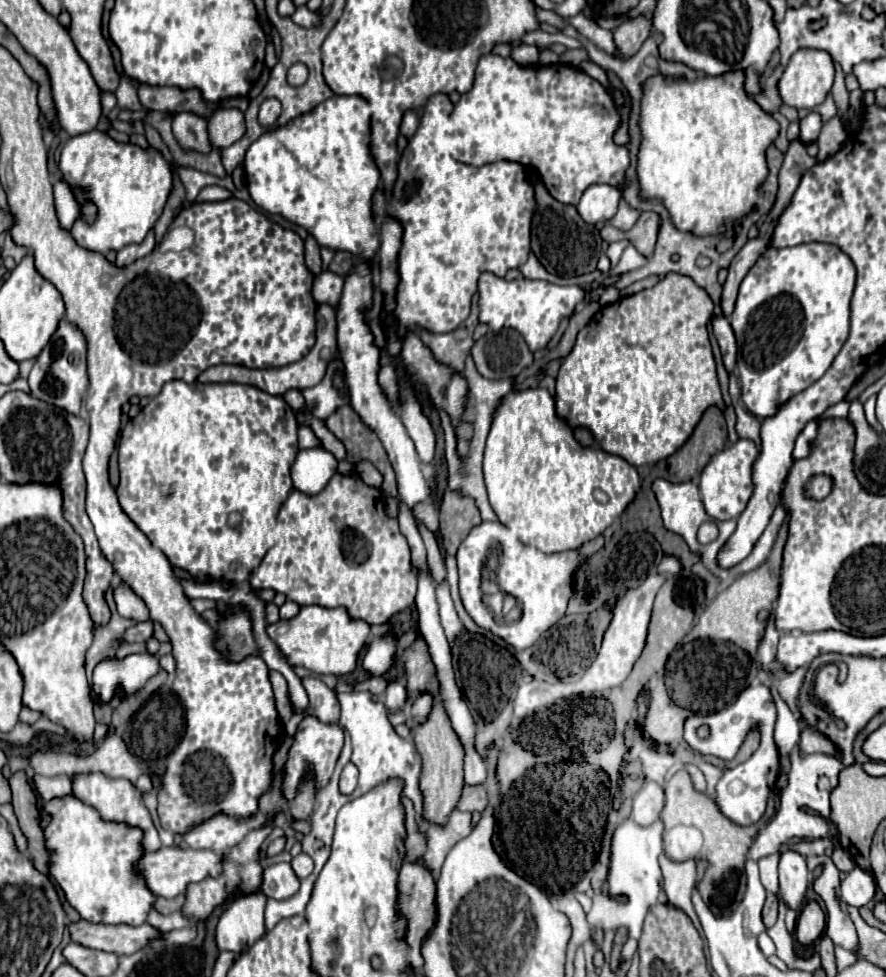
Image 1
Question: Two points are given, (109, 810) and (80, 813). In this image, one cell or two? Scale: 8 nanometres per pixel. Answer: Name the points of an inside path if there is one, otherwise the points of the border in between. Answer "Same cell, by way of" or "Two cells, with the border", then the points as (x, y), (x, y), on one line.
Two cells, with the border (73, 796), (96, 809), (104, 821), (123, 823), (124, 825), (140, 829), (143, 833), (142, 847), (145, 852)

